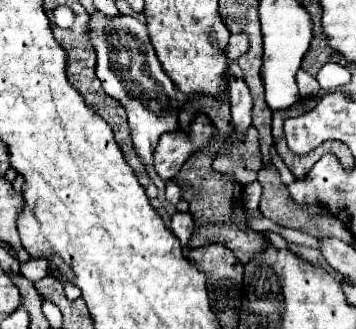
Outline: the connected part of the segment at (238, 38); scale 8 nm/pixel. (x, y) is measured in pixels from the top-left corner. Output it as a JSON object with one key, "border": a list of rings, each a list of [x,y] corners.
{"border":[[[233,34],[231,40],[229,40],[229,46],[227,46],[229,58],[237,60],[237,58],[243,56],[247,50],[249,50],[249,38],[247,38],[247,34]]]}

